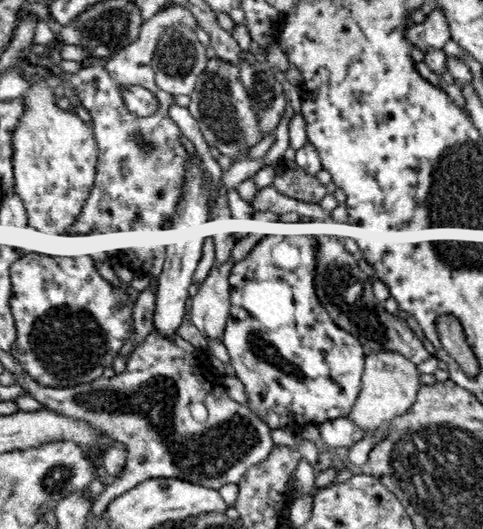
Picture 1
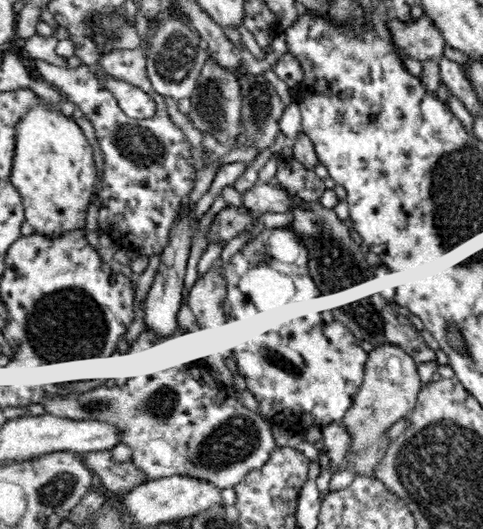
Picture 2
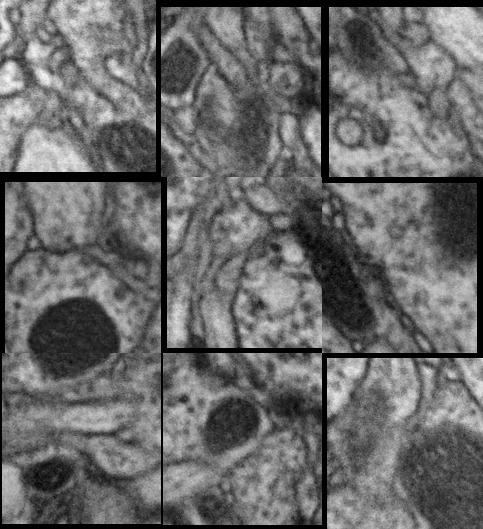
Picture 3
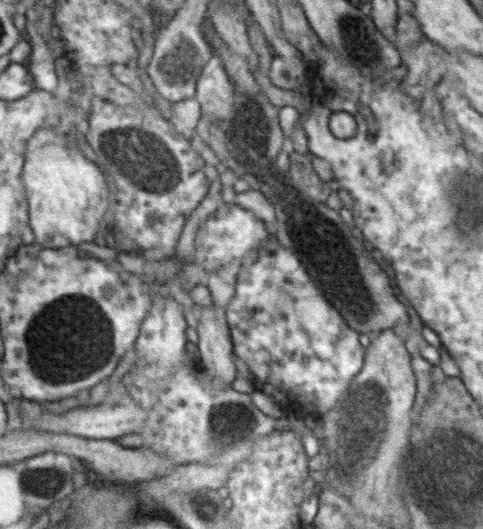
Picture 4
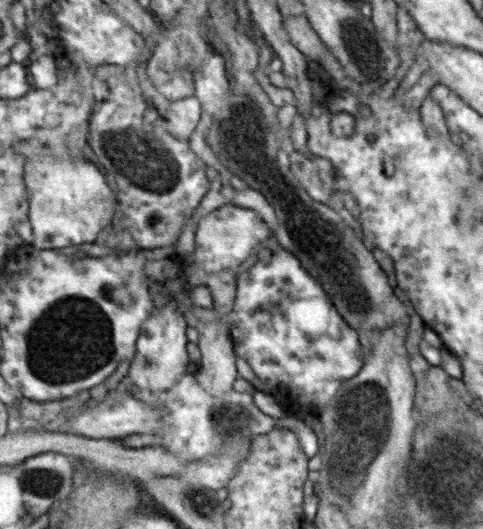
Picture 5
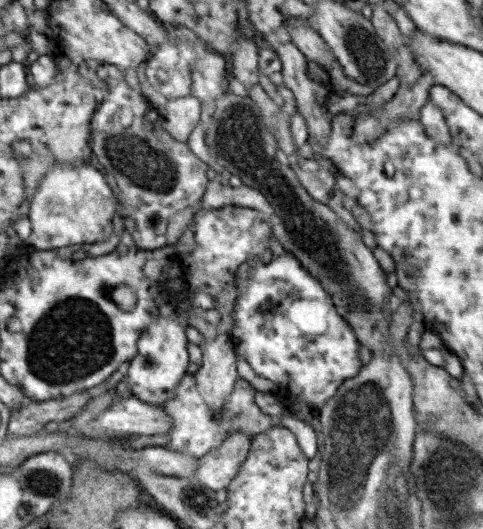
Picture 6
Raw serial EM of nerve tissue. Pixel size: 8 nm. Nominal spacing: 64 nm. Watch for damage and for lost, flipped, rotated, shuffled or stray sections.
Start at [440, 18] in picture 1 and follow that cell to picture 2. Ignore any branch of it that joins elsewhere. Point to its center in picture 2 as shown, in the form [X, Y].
[422, 40]

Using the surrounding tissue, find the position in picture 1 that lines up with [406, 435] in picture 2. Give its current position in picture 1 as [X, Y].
[405, 438]

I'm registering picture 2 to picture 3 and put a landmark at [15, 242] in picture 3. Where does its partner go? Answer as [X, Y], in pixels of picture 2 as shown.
[7, 227]

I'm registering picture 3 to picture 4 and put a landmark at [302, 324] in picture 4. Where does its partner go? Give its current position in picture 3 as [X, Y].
[308, 318]

